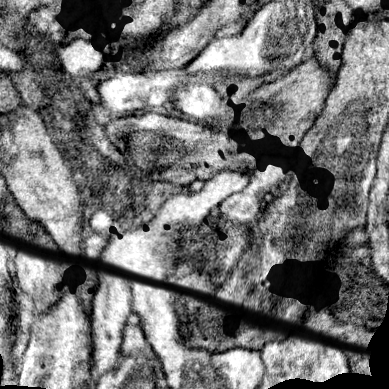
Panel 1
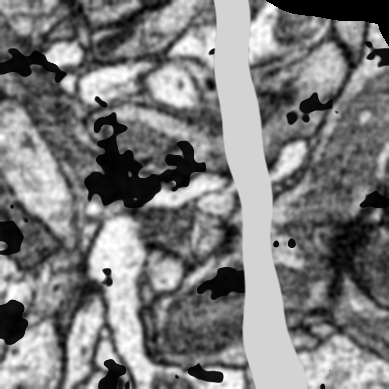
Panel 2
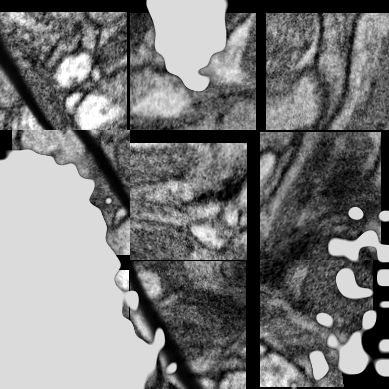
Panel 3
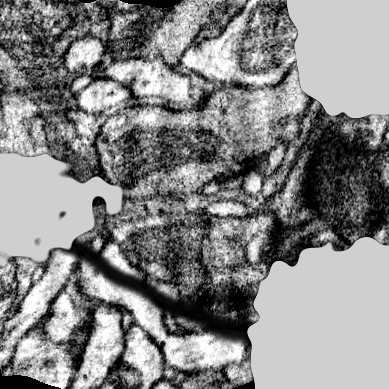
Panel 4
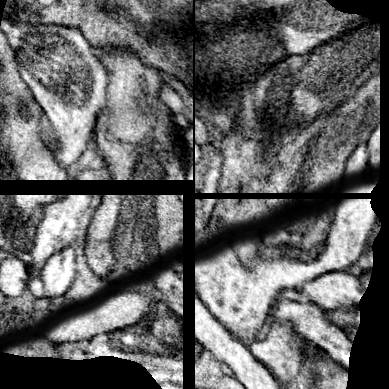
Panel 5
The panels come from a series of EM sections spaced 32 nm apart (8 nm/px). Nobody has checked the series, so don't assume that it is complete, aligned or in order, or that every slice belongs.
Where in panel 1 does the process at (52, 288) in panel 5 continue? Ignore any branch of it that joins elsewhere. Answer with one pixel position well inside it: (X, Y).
(133, 90)

